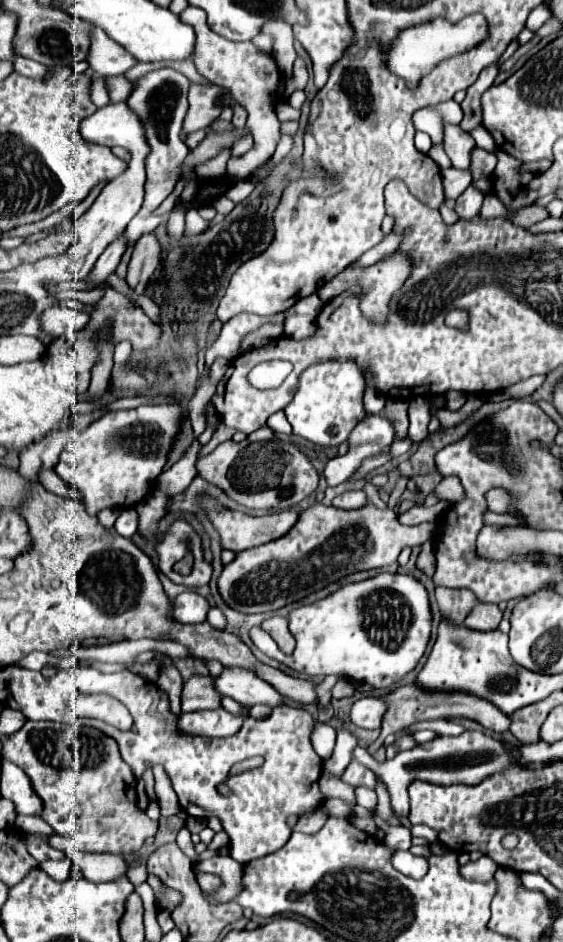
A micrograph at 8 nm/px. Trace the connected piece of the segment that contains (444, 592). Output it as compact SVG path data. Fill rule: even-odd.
M436 587L436 601L442 611L442 617L454 625L462 625L470 611L480 603L474 599L470 589L448 589Z

